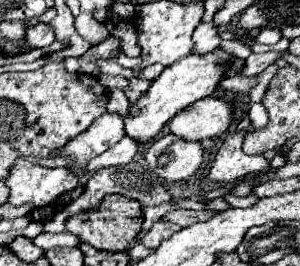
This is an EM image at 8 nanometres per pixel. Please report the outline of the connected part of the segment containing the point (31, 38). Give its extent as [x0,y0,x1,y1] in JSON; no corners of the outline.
[24,23,54,47]

